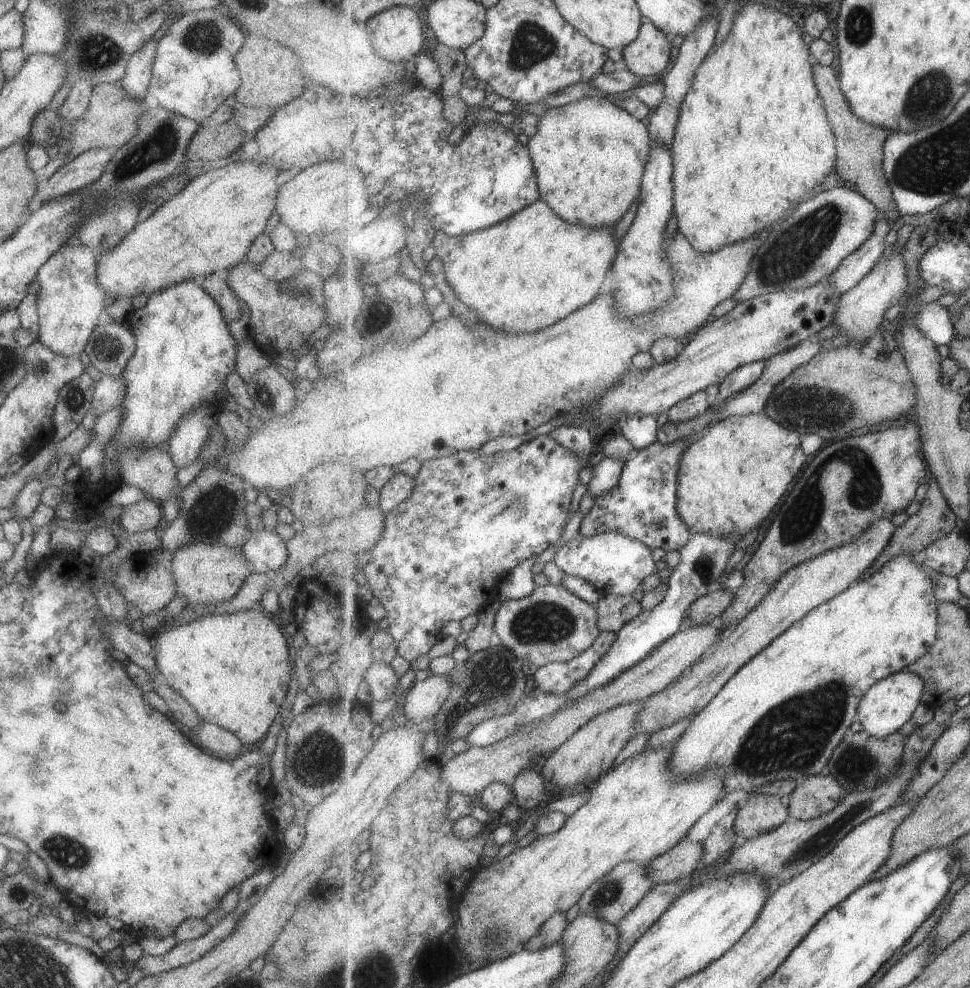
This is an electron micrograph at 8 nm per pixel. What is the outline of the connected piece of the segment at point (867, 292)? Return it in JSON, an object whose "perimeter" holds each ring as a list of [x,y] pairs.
{"perimeter":[[[895,252],[889,256],[883,256],[877,267],[865,276],[857,286],[844,294],[840,303],[837,319],[831,325],[837,325],[842,334],[846,333],[856,348],[865,350],[865,343],[877,332],[881,332],[879,324],[883,322],[883,316],[887,308],[899,305],[901,298],[907,290],[907,266],[903,260],[903,252]]]}

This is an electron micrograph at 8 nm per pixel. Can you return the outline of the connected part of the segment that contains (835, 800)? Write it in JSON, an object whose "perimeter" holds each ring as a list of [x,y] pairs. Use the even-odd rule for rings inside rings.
{"perimeter":[[[824,771],[807,777],[787,802],[795,820],[807,821],[831,813],[844,797],[845,791],[838,778]]]}

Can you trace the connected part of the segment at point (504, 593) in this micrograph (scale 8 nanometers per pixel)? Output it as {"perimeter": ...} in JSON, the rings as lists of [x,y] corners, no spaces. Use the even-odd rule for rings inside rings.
{"perimeter":[[[533,556],[524,562],[521,562],[512,572],[511,575],[501,583],[501,591],[498,593],[499,602],[507,600],[520,600],[530,596],[537,585],[533,580],[533,565],[537,556]]]}

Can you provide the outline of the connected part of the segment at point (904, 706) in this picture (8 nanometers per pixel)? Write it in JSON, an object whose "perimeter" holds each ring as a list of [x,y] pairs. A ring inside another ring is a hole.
{"perimeter":[[[907,668],[888,678],[882,679],[866,692],[862,704],[859,704],[858,719],[864,731],[879,739],[894,734],[903,724],[907,724],[913,718],[913,712],[917,710],[919,702],[922,702],[925,692],[926,682]]]}

